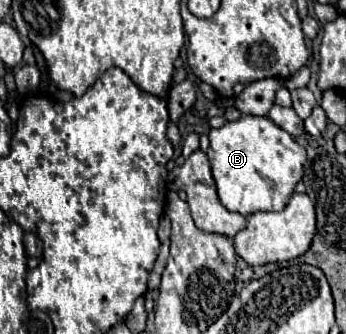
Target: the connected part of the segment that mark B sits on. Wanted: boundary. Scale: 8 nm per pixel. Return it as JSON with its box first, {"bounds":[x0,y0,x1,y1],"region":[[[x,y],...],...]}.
{"bounds":[206,115,306,215],"region":[[[242,115],[238,121],[228,121],[224,127],[212,129],[206,155],[222,205],[240,215],[284,209],[296,183],[304,175],[306,163],[306,151],[292,135],[274,125],[268,117],[252,115]]]}

